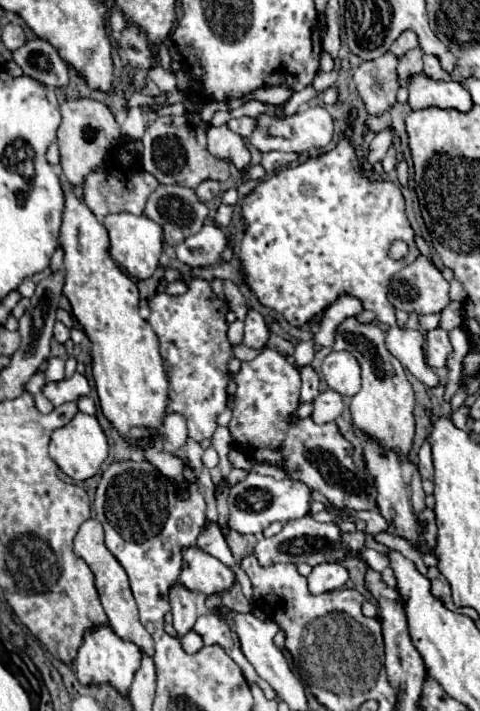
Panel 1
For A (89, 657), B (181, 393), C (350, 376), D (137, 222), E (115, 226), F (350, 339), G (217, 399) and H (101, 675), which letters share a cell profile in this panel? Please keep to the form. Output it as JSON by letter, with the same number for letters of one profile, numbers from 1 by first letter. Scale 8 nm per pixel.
{"A":1,"B":2,"C":3,"D":4,"E":4,"F":5,"G":2,"H":1}

